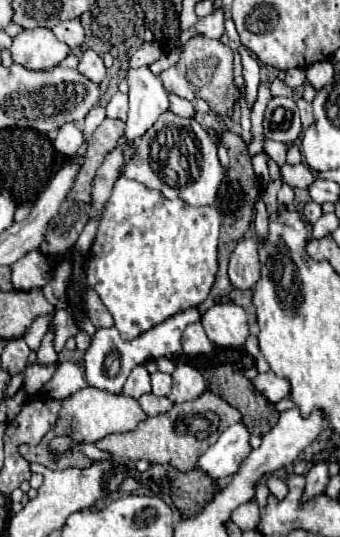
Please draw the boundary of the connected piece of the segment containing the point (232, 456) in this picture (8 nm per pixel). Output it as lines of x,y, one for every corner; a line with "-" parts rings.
239,421
231,425
221,437
217,439
215,445
211,445
197,461
197,467
211,475
213,479
223,479
239,471
241,463
249,457
251,453
251,443
249,443
249,427

